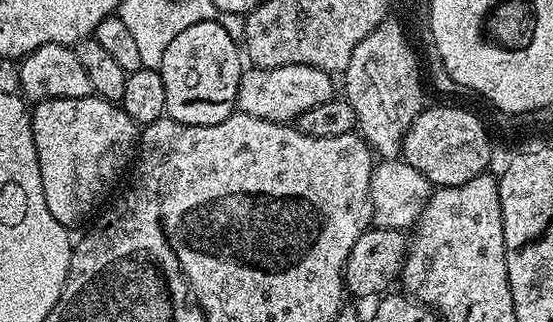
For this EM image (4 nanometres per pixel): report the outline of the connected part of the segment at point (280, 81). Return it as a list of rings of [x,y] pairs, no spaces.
[[[275,66],[274,68],[246,67],[241,74],[236,111],[276,124],[296,121],[307,110],[334,99],[334,77],[315,66]]]

